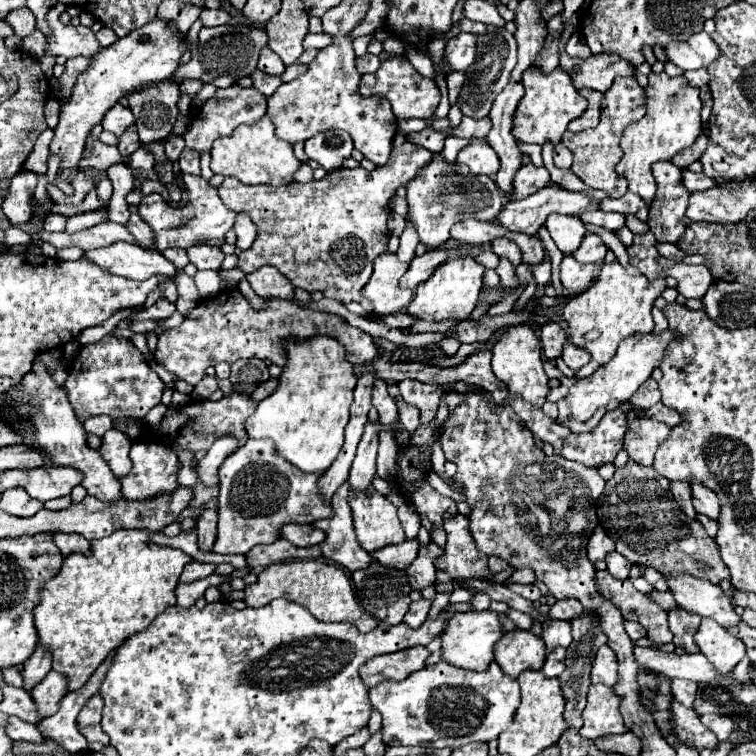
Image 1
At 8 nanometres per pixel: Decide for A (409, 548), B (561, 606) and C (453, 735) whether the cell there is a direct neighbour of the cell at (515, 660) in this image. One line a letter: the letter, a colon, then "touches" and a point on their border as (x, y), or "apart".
A: apart
B: apart
C: touches (503, 671)

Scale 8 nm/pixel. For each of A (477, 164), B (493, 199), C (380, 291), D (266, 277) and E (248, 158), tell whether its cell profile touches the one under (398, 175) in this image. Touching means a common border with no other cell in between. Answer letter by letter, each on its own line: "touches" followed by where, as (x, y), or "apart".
A: apart
B: touches (418, 171)
C: touches (367, 282)
D: touches (277, 270)
E: touches (256, 184)

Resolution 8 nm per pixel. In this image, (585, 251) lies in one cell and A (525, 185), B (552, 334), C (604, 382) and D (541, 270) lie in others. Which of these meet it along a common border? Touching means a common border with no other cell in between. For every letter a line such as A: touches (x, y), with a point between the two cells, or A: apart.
A: apart
B: apart
C: apart
D: apart

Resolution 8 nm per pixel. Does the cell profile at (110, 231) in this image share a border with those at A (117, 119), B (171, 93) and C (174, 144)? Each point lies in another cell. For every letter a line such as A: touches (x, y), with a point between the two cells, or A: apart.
A: apart
B: apart
C: apart

